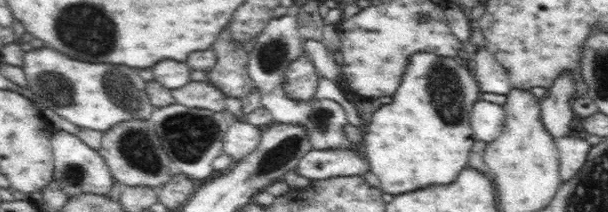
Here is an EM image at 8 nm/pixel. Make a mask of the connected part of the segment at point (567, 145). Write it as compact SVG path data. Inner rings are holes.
M568 135L558 137L555 142L559 153L559 175L561 181L568 181L585 164L588 151L590 151L590 144L584 138Z

